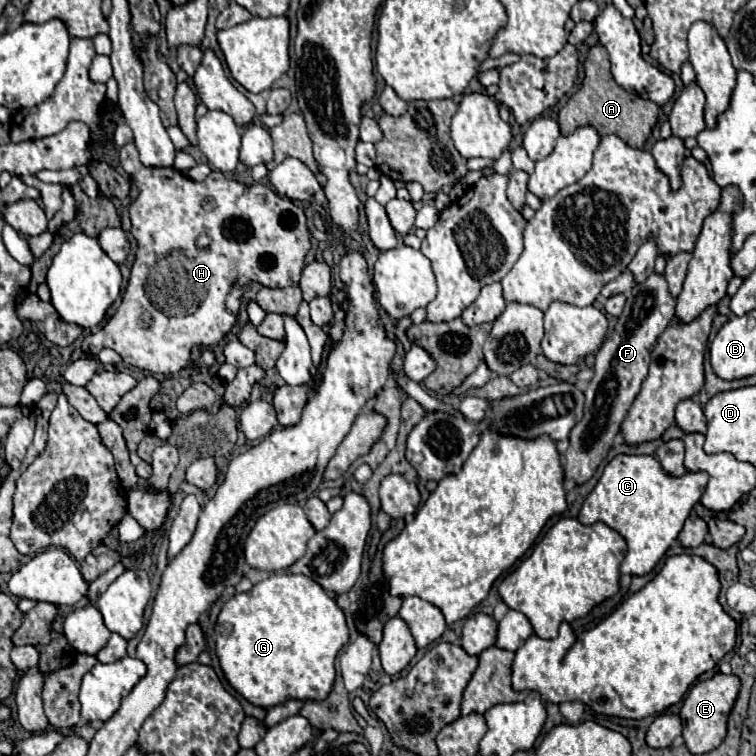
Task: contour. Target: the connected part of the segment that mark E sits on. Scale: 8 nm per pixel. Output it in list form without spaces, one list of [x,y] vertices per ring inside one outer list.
[[[715,673],[711,679],[699,681],[697,685],[691,687],[691,691],[687,693],[687,697],[683,701],[681,713],[679,713],[683,719],[683,739],[691,753],[699,755],[699,753],[707,753],[707,751],[719,747],[719,743],[727,735],[727,719],[735,705],[739,689],[741,689],[739,677],[723,675],[723,673]]]

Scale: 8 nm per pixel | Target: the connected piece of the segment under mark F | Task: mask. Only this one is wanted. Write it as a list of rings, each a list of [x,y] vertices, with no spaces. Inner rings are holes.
[[[653,273],[643,283],[633,287],[613,335],[605,339],[595,355],[595,375],[585,391],[585,415],[571,429],[569,449],[563,455],[565,479],[573,479],[577,485],[583,485],[593,477],[599,463],[607,457],[607,451],[611,449],[621,423],[641,389],[641,383],[647,377],[651,349],[675,315],[675,305],[677,297],[669,293],[665,275]]]

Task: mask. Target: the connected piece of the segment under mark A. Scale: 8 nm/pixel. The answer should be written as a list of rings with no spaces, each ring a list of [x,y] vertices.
[[[601,45],[591,47],[587,61],[585,61],[583,87],[559,111],[561,135],[569,135],[583,125],[591,125],[597,129],[599,137],[617,135],[629,147],[635,147],[635,149],[643,149],[653,127],[657,125],[657,119],[659,119],[659,107],[655,103],[641,99],[639,95],[631,95],[615,83],[611,71],[609,71],[609,55],[607,55],[605,47],[601,47]]]

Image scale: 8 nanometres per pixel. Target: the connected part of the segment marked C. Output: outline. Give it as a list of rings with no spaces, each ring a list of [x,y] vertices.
[[[617,455],[605,465],[601,479],[585,499],[579,521],[585,525],[603,521],[619,531],[629,545],[621,573],[645,575],[677,539],[693,505],[701,499],[707,479],[705,471],[687,471],[681,477],[673,477],[653,455]]]

